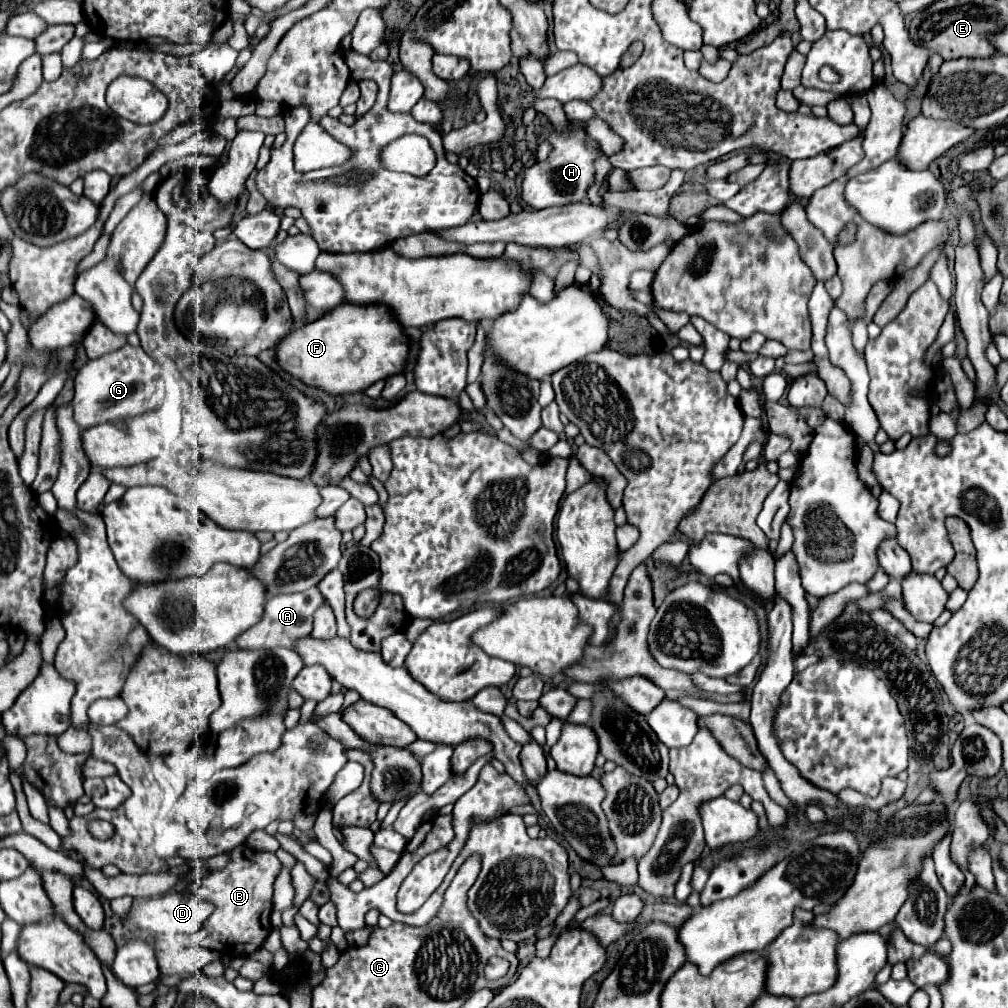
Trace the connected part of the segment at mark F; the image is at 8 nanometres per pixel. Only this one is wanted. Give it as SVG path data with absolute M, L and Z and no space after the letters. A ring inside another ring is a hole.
M343 302L323 314L319 320L295 328L283 340L279 340L275 346L277 364L305 386L315 386L325 394L339 396L363 392L377 380L403 372L407 360L409 342L401 326L387 316L389 312L383 306L353 306ZM353 346L363 350L359 360L351 360L349 356Z

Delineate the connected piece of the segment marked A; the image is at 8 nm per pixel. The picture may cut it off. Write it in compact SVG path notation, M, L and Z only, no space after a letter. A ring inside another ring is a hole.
M315 586L305 592L269 596L261 622L257 622L257 626L251 626L249 630L245 630L245 634L241 634L241 638L237 638L235 642L237 648L245 648L245 650L267 650L267 648L277 648L277 646L293 648L293 640L311 632L313 610L317 610L321 602L325 602L325 598L321 598L321 592Z

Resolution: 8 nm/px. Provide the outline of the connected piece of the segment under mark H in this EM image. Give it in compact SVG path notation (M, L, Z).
M569 120L569 128L565 132L553 130L547 140L551 142L547 160L529 166L521 184L521 200L535 210L581 202L587 196L589 186L595 182L595 160L599 156L599 150L583 130L581 120Z

